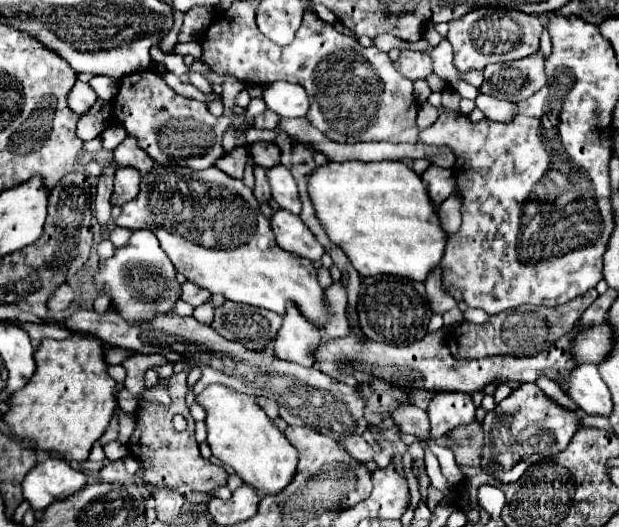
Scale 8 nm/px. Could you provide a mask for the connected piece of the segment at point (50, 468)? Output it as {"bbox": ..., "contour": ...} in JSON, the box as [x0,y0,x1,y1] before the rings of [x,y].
{"bbox":[23,458,89,510],"contour":[[[47,458],[25,476],[23,496],[33,510],[45,510],[51,502],[77,494],[89,482],[85,472],[71,468],[65,460]]]}

